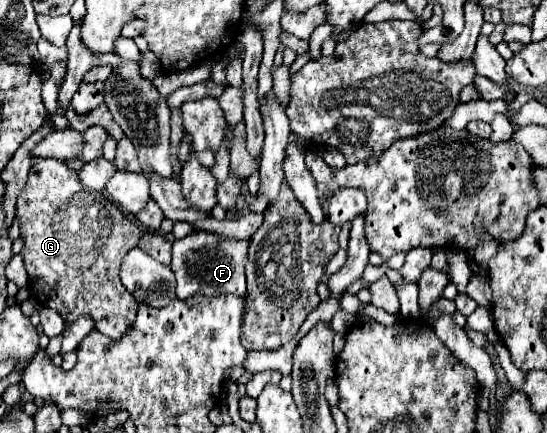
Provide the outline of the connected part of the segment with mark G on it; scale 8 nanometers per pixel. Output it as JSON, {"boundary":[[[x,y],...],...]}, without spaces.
{"boundary":[[[35,159],[35,161],[33,161],[31,171],[29,171],[29,177],[27,177],[27,183],[25,183],[25,187],[21,189],[21,193],[19,193],[19,197],[17,197],[17,217],[19,217],[19,221],[21,221],[21,237],[25,239],[25,247],[23,247],[21,255],[23,255],[25,271],[27,271],[29,279],[31,279],[31,281],[29,281],[29,287],[31,287],[35,299],[37,299],[43,307],[55,309],[55,311],[63,317],[65,327],[69,327],[75,319],[79,319],[79,317],[83,317],[83,315],[89,315],[89,317],[93,319],[93,323],[95,323],[95,329],[101,331],[103,335],[107,335],[107,337],[111,337],[111,339],[119,339],[119,337],[123,337],[123,333],[127,333],[127,329],[129,329],[129,327],[133,325],[133,321],[135,321],[135,315],[137,315],[137,303],[133,301],[133,297],[125,291],[125,287],[123,287],[121,281],[119,281],[121,259],[123,259],[133,247],[139,247],[139,249],[143,249],[143,251],[147,251],[147,255],[155,257],[155,261],[165,263],[165,265],[171,263],[171,241],[169,241],[165,235],[159,235],[159,233],[147,233],[143,227],[135,225],[127,215],[123,215],[123,213],[121,213],[121,211],[119,211],[109,199],[105,199],[103,193],[97,193],[97,191],[89,191],[89,189],[85,189],[85,187],[79,183],[77,171],[69,169],[69,167],[65,165],[65,161],[57,161],[57,159]]]}

